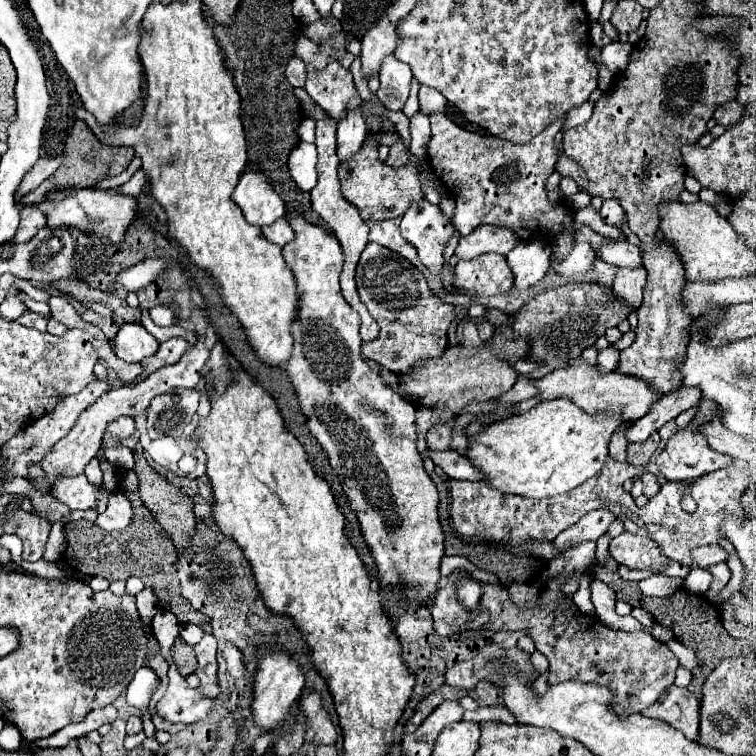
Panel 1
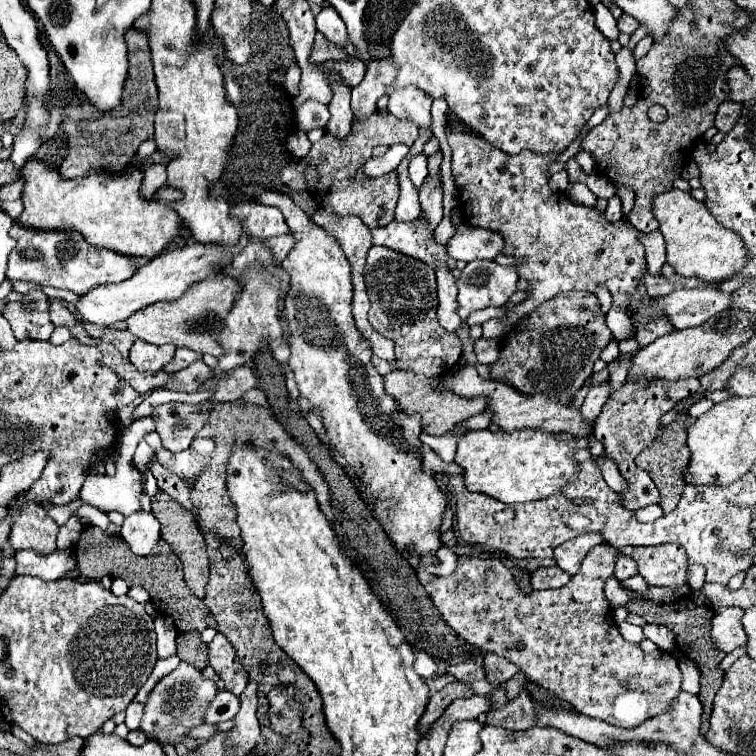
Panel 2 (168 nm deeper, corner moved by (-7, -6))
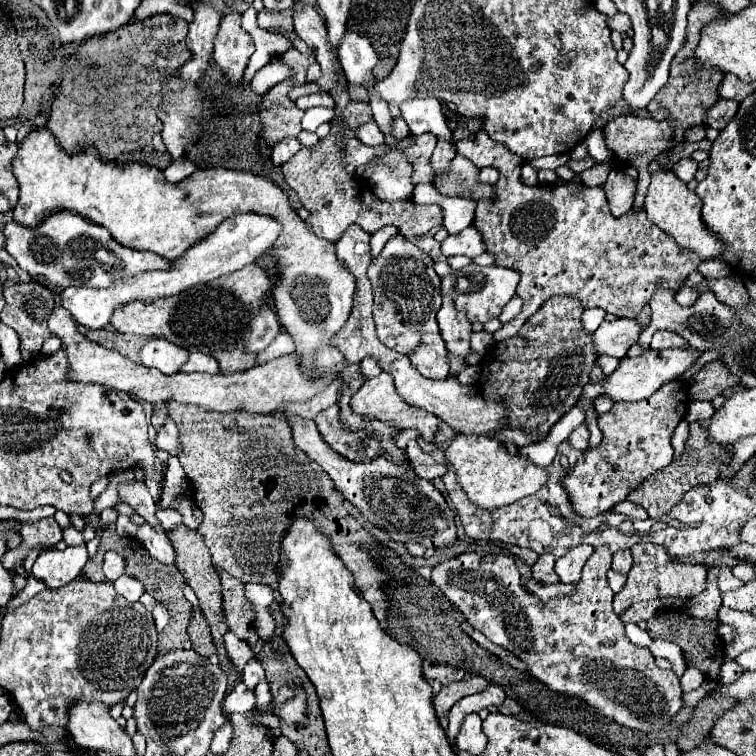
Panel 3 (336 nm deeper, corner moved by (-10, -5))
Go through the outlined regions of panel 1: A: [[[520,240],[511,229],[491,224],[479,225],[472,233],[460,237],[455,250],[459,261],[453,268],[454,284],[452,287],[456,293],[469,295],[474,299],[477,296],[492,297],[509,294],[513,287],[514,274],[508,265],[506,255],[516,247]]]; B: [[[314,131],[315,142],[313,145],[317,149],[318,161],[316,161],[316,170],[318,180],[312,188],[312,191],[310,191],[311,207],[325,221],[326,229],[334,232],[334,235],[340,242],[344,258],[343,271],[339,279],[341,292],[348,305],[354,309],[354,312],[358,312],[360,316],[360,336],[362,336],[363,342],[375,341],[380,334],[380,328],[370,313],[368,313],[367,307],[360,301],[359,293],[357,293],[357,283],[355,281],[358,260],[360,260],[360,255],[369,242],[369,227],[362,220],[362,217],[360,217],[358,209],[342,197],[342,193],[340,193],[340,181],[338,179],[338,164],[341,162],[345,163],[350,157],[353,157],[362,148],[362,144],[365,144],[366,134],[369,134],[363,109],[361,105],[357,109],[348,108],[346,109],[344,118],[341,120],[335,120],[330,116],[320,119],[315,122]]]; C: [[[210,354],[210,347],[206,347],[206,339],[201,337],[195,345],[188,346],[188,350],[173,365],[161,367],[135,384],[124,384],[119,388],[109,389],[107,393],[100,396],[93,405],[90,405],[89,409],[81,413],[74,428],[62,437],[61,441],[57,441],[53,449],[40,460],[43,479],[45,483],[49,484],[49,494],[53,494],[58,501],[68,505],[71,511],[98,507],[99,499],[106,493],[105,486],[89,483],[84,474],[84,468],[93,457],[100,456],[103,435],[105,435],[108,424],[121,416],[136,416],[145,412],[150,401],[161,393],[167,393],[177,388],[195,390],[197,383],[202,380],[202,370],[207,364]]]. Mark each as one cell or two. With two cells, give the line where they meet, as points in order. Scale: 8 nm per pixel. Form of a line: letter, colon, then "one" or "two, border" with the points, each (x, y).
A: two, border (505, 256), (498, 252), (486, 252), (472, 258), (459, 259)
B: two, border (338, 120), (336, 123), (336, 147), (334, 151), (341, 161)
C: two, border (83, 474), (59, 477), (51, 489), (53, 493)

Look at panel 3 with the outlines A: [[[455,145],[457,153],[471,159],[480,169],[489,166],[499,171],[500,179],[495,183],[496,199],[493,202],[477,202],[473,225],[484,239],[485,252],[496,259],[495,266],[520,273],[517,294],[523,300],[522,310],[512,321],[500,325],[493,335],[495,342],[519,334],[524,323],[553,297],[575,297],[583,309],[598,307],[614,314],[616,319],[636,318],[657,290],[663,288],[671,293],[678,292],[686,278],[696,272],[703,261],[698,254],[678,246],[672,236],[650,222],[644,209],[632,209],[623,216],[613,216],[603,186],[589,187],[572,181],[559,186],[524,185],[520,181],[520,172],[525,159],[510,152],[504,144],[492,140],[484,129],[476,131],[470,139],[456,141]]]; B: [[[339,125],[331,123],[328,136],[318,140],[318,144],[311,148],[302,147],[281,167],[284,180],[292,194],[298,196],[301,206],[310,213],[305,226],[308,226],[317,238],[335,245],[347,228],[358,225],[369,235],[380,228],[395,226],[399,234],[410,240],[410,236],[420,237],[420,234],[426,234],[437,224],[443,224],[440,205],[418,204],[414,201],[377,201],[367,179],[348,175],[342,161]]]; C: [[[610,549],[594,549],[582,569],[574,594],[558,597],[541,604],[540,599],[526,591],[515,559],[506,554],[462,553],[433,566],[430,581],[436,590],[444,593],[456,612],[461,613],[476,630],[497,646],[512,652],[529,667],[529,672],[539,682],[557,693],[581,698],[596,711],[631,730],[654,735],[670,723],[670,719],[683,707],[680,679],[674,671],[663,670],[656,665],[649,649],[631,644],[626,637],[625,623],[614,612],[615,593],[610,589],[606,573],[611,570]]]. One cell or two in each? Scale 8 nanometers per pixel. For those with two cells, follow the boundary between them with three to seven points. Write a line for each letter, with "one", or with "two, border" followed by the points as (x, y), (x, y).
A: one
B: one
C: one

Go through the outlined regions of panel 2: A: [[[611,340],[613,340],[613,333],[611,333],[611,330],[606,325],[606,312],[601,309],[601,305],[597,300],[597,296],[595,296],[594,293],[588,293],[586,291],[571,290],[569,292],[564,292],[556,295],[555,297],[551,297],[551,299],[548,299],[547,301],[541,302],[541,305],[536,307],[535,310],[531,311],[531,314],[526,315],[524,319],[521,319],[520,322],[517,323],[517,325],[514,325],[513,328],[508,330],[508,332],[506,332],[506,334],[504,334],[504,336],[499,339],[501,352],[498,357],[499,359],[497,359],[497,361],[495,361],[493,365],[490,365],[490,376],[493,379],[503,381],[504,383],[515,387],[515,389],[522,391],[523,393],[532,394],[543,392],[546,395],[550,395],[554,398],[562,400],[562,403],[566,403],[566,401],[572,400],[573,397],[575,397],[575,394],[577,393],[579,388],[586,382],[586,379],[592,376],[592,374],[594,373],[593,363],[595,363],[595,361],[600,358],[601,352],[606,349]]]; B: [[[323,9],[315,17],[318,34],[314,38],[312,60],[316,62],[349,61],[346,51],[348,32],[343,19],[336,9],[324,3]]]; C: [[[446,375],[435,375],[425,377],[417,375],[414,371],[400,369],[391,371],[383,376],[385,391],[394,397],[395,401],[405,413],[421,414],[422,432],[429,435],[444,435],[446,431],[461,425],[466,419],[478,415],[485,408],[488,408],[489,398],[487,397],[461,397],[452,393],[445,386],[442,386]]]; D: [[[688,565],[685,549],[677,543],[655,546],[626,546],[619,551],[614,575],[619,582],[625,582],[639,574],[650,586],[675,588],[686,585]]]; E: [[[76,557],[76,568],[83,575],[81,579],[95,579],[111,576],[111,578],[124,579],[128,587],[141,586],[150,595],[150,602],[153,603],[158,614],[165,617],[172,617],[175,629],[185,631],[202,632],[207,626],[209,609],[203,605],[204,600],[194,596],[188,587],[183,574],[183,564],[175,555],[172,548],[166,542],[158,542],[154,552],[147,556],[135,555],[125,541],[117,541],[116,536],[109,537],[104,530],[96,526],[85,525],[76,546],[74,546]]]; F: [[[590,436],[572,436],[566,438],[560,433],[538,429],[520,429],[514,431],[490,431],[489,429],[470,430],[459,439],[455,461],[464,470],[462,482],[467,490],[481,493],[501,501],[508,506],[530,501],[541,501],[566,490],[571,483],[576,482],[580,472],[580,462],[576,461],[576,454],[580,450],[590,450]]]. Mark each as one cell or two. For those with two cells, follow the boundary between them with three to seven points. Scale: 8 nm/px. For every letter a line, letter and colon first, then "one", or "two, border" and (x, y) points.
A: one
B: two, border (318, 32), (320, 31), (332, 42), (345, 48)
C: one
D: two, border (619, 554), (622, 553), (629, 556), (636, 563), (638, 573)
E: one
F: one

